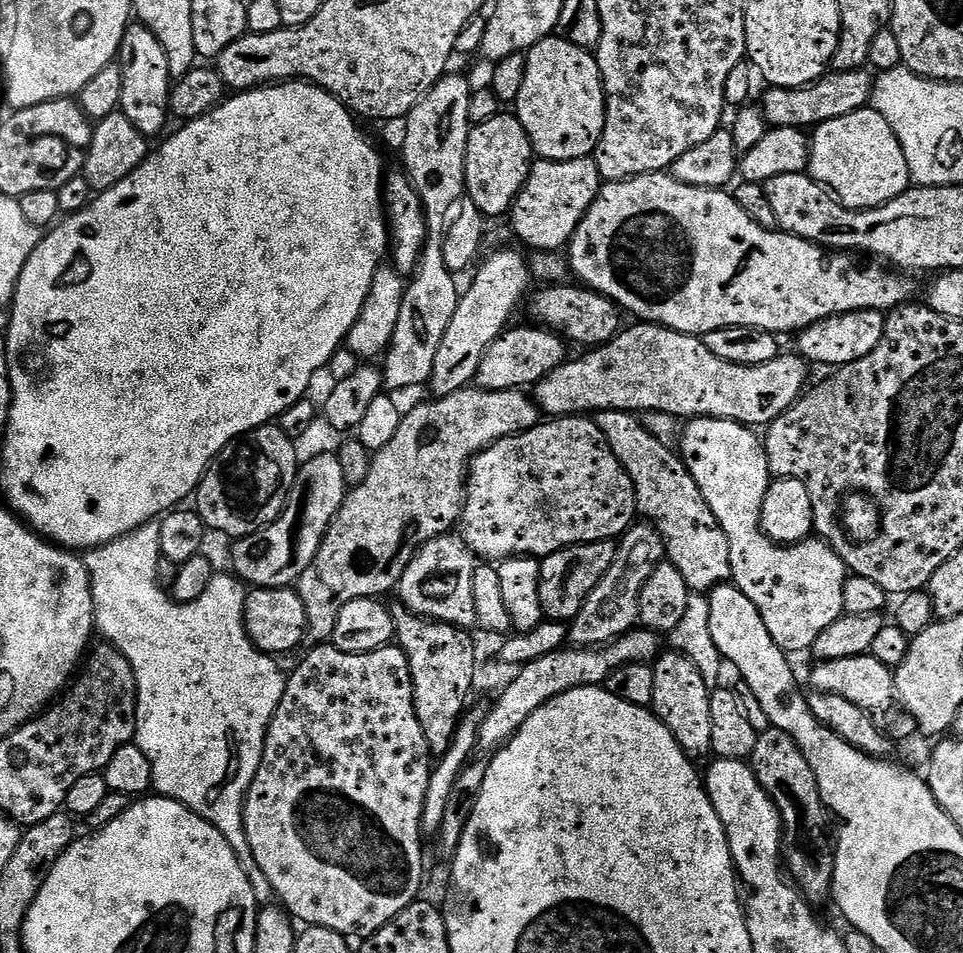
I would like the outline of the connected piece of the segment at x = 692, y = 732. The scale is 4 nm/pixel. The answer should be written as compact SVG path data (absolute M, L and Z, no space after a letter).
M673 650L661 651L651 665L654 676L654 698L650 705L657 720L663 722L678 746L688 757L708 756L712 751L710 734L710 702L712 697L698 668L686 657Z

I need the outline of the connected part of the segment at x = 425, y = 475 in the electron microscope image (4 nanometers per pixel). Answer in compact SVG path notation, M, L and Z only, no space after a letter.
M469 386L449 396L429 399L429 404L420 404L417 408L410 409L409 412L407 409L401 415L400 425L398 426L398 431L394 433L394 438L390 438L390 442L386 446L382 446L380 452L373 455L370 474L366 474L366 482L362 482L362 486L351 489L347 496L344 497L341 508L338 510L336 517L330 522L329 528L322 538L321 545L318 546L314 562L310 562L310 566L306 566L306 570L300 575L300 579L294 585L296 592L302 598L302 606L306 610L306 622L308 623L307 639L309 641L313 640L311 642L313 645L320 646L325 642L331 641L334 634L334 622L338 622L338 614L342 614L342 606L350 606L350 602L355 600L384 598L387 592L395 593L399 589L400 579L406 570L406 566L410 566L410 562L416 557L416 549L420 548L427 540L449 535L459 525L460 514L464 510L464 486L472 457L479 454L482 450L486 450L495 440L501 440L507 436L516 436L519 432L526 432L536 424L541 423L542 413L540 409L536 407L529 397L527 400L524 395L525 393L520 390L491 392L488 389Z

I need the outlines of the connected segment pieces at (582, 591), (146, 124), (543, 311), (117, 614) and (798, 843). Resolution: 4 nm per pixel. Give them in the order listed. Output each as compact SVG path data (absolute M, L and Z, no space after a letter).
M599 540L593 544L576 544L572 548L563 548L540 560L540 610L547 619L571 622L578 614L582 602L598 586L602 574L610 570L610 562L614 562L616 544L610 540Z
M139 22L129 23L120 43L118 67L122 78L122 96L119 111L124 112L126 118L130 118L130 122L134 122L134 126L138 126L138 130L143 136L155 138L167 126L168 120L170 121L168 97L172 91L174 77L170 74L170 62L166 62L166 50L162 50L162 42L158 42L158 38L154 38L154 34L150 34L150 30L145 24Z
M556 282L551 286L544 286L541 292L533 291L527 301L528 308L537 325L543 326L552 332L559 334L565 341L573 340L576 344L585 344L585 349L591 350L600 347L601 344L608 344L616 333L621 331L620 316L622 312L617 305L613 304L607 296L575 283Z
M159 521L143 524L138 531L130 533L129 536L111 540L109 544L103 544L100 548L91 549L83 557L84 569L92 577L94 628L99 635L100 632L104 635L101 637L107 643L113 644L123 654L134 670L134 678L136 679L136 739L134 742L142 750L142 754L146 754L146 758L150 758L153 789L167 800L176 800L194 814L198 814L206 822L210 822L210 826L214 826L218 830L218 834L222 834L222 838L226 838L226 842L230 842L230 850L234 850L234 854L238 858L246 878L250 878L250 890L254 890L254 898L257 905L268 906L273 903L274 893L270 882L266 878L266 874L262 874L258 862L254 862L254 854L250 850L250 842L246 842L244 799L248 793L250 782L254 782L254 774L258 774L258 766L262 762L262 754L264 753L264 739L268 733L270 722L278 710L278 702L282 702L286 676L285 673L280 673L280 668L276 665L279 663L273 657L267 656L265 652L260 652L254 646L254 642L250 642L250 638L246 634L246 626L244 625L246 588L235 575L213 575L210 586L206 586L206 594L202 594L202 598L198 598L189 604L177 604L169 593L160 589L156 581L156 567L162 558L160 555L160 543L158 542L159 529Z
M768 727L765 732L759 733L756 745L750 757L750 767L758 778L762 790L771 798L778 814L780 815L780 854L783 867L795 884L800 895L813 906L829 903L832 896L832 879L836 865L836 845L833 833L828 833L829 813L824 806L824 800L818 790L818 782L814 778L814 770L810 770L810 762L806 762L804 752L796 745L794 738L777 728Z

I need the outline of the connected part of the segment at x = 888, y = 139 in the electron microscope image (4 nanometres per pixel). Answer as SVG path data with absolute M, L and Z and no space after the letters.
M871 106L846 114L846 118L834 118L830 122L816 125L810 136L806 172L844 207L857 210L882 206L907 192L910 187L908 163L906 156L902 154L902 146L894 134L890 122L886 122L886 118L882 118L882 114L878 114Z

